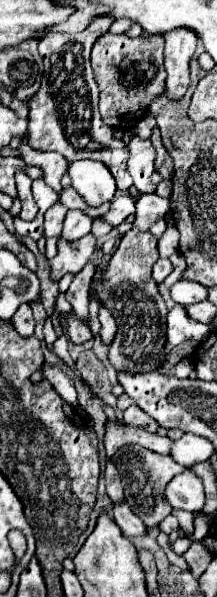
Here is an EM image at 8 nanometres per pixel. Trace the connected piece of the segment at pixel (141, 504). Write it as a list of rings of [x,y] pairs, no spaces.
[[[126,444],[126,446],[118,448],[116,454],[110,460],[112,460],[112,464],[118,468],[118,472],[122,476],[126,504],[132,508],[132,512],[136,516],[140,516],[148,528],[160,524],[172,510],[168,500],[164,498],[164,488],[176,474],[184,472],[186,468],[180,466],[178,462],[174,462],[172,456],[156,454],[152,450],[142,448],[140,444]]]

